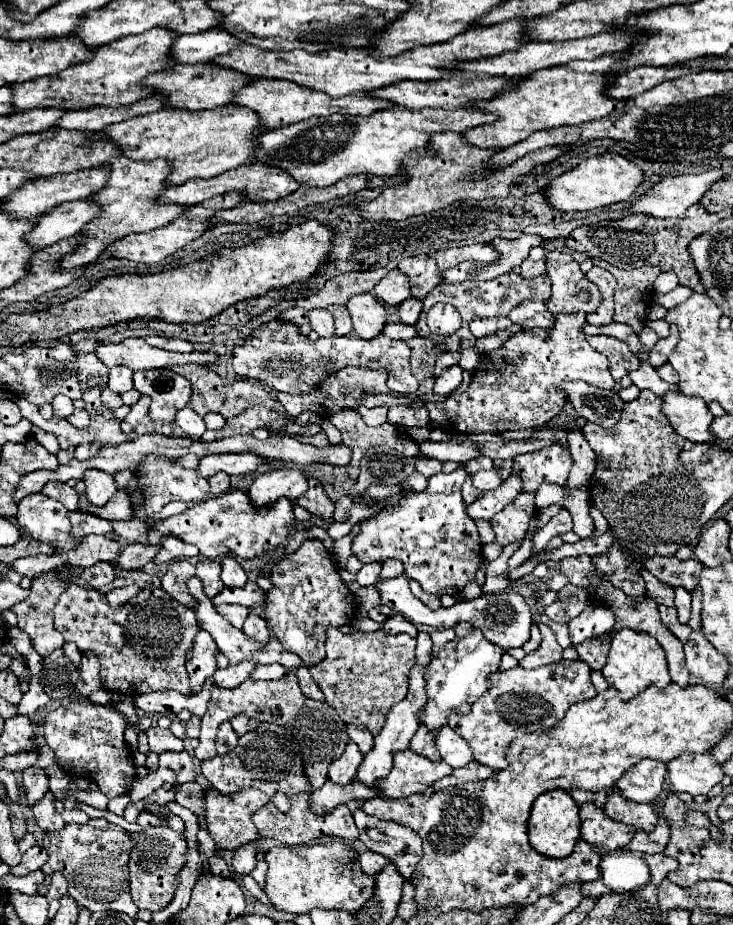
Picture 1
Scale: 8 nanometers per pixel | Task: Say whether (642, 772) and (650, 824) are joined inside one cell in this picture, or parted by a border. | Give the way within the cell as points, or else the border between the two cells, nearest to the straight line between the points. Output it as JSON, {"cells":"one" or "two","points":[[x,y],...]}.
{"cells":"two","points":[[615,787],[617,788],[617,791],[621,792],[621,795],[625,799],[637,803],[651,803]]}

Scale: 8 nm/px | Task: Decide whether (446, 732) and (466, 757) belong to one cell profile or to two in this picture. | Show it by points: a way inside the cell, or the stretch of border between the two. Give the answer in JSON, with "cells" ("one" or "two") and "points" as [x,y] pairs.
{"cells":"one","points":[[451,746]]}

